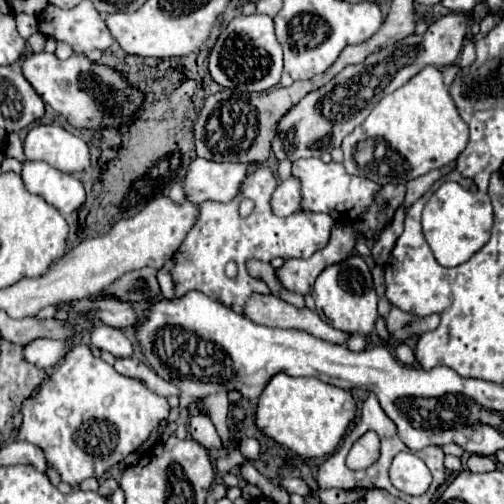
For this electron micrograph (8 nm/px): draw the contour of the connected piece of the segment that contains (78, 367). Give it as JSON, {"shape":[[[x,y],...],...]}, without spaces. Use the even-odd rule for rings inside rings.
{"shape":[[[78,344],[68,352],[64,362],[54,368],[52,376],[42,382],[40,390],[36,390],[24,402],[18,440],[26,440],[40,446],[46,454],[46,460],[60,472],[62,480],[72,486],[78,486],[82,480],[96,476],[100,454],[104,474],[112,464],[122,462],[130,452],[140,448],[156,428],[158,420],[168,418],[168,412],[170,406],[166,398],[154,394],[142,380],[118,374],[110,364],[100,358],[94,358],[86,344]]]}

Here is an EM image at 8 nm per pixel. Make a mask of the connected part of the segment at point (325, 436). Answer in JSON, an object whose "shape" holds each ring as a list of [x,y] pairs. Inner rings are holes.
{"shape":[[[284,372],[268,382],[258,398],[256,410],[256,426],[262,434],[304,458],[324,458],[332,454],[354,418],[356,402],[348,390],[330,386],[318,378],[294,378]]]}

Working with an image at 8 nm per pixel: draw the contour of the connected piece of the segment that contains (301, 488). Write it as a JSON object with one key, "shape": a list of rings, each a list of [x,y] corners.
{"shape":[[[282,478],[280,480],[280,486],[288,492],[288,494],[300,494],[300,496],[306,496],[310,492],[308,484],[302,480],[302,478]]]}

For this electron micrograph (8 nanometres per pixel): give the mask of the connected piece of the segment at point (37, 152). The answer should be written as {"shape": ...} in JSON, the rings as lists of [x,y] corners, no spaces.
{"shape":[[[34,126],[24,140],[24,154],[28,160],[42,160],[50,166],[76,174],[90,168],[88,144],[62,126]]]}

